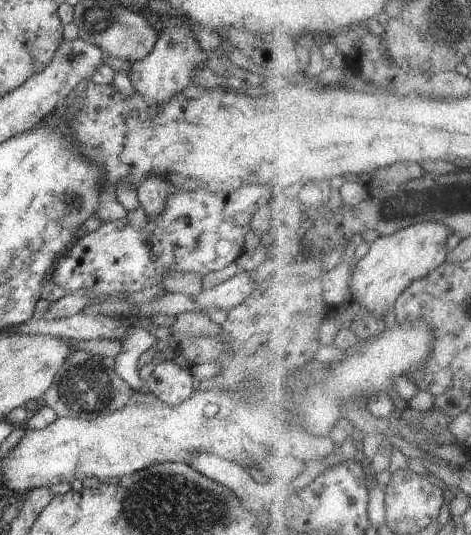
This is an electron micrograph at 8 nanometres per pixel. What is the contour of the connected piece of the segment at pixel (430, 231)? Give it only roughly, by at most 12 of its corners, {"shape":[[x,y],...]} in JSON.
{"shape":[[433,221],[381,235],[357,262],[353,302],[381,317],[450,260]]}

